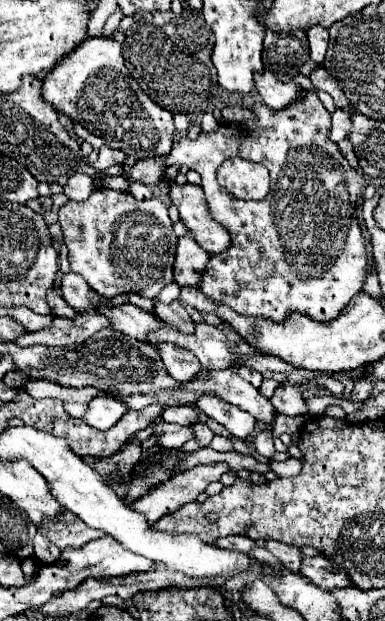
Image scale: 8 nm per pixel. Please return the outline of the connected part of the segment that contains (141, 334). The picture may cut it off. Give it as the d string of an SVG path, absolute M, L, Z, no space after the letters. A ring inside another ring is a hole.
M122 304L118 308L100 308L98 314L104 314L112 322L112 328L142 342L148 342L148 334L164 326L164 322L154 312L144 312L132 304Z

